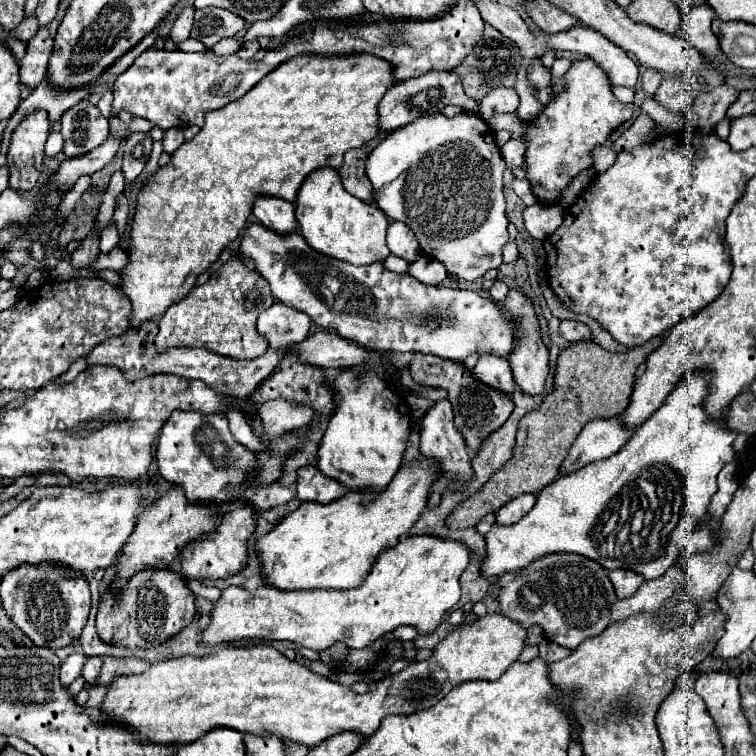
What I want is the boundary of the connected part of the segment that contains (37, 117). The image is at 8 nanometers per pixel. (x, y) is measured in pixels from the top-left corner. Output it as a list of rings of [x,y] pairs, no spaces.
[[[33,111],[13,131],[7,151],[9,187],[15,191],[31,191],[39,179],[43,165],[43,145],[51,133],[47,111]]]

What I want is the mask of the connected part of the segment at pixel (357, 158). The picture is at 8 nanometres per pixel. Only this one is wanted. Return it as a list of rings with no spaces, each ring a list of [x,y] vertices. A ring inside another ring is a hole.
[[[351,149],[345,153],[345,161],[341,165],[341,179],[345,189],[355,195],[357,199],[365,201],[365,203],[373,203],[375,195],[373,195],[373,185],[369,183],[367,175],[365,175],[365,161],[367,161],[369,153],[367,149]]]

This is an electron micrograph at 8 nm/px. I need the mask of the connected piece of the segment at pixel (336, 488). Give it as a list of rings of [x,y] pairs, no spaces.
[[[305,465],[297,471],[297,497],[301,501],[331,503],[347,493],[347,487],[337,479],[323,475],[315,465]]]

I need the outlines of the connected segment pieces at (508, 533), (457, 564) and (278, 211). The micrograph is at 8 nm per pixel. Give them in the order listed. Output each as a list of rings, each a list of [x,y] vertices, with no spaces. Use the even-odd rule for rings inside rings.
[[[699,371],[699,373],[687,373],[685,377],[681,377],[681,381],[677,383],[677,387],[669,393],[669,397],[665,399],[665,403],[645,421],[645,423],[641,423],[637,429],[635,429],[635,435],[629,439],[629,443],[621,449],[621,451],[617,451],[615,455],[611,455],[611,457],[607,457],[607,459],[601,459],[601,461],[593,461],[593,463],[589,463],[589,465],[585,465],[585,467],[581,467],[579,471],[573,471],[573,473],[569,473],[569,475],[561,475],[557,481],[553,481],[553,485],[549,485],[549,487],[545,487],[539,495],[537,495],[537,503],[535,503],[535,507],[519,521],[519,523],[513,523],[513,525],[507,525],[507,527],[501,527],[501,525],[493,525],[493,529],[487,533],[487,559],[483,561],[483,565],[481,565],[481,573],[485,575],[485,577],[501,577],[503,573],[507,573],[507,571],[519,571],[519,569],[523,569],[523,567],[527,567],[529,563],[533,563],[535,559],[539,559],[539,557],[545,557],[545,555],[551,555],[551,553],[577,553],[577,555],[583,555],[583,557],[589,557],[589,559],[593,559],[593,561],[597,561],[597,563],[601,563],[605,569],[631,569],[631,571],[635,571],[635,573],[639,573],[639,575],[643,575],[647,581],[649,579],[657,579],[657,577],[661,577],[671,565],[673,565],[673,561],[679,557],[679,553],[681,553],[681,539],[683,539],[683,535],[687,533],[687,529],[691,529],[703,515],[707,515],[707,509],[709,509],[709,501],[711,501],[711,497],[715,495],[715,491],[717,491],[717,475],[719,475],[719,471],[729,463],[729,461],[733,461],[735,459],[735,451],[733,451],[733,441],[737,439],[737,435],[739,435],[739,431],[735,431],[735,429],[731,429],[729,425],[727,425],[727,413],[723,413],[723,415],[719,415],[719,417],[711,417],[709,413],[707,413],[707,409],[705,409],[705,397],[709,397],[709,389],[711,389],[711,375],[707,375],[707,371]],[[627,525],[629,525],[629,537],[623,541],[623,531],[627,529]]]
[[[403,535],[395,547],[387,547],[379,553],[377,563],[365,581],[347,591],[281,591],[275,587],[261,587],[257,591],[247,591],[241,587],[223,589],[219,601],[213,605],[211,625],[203,631],[205,645],[217,645],[233,639],[287,639],[305,645],[315,651],[331,647],[335,641],[343,641],[351,649],[365,649],[369,643],[381,635],[397,629],[399,625],[415,625],[419,633],[431,633],[449,611],[459,601],[459,577],[469,565],[469,549],[461,541],[441,539],[435,535]]]
[[[259,195],[253,203],[253,215],[259,219],[261,225],[277,231],[277,233],[289,233],[297,229],[295,219],[295,207],[293,203],[269,195]]]

